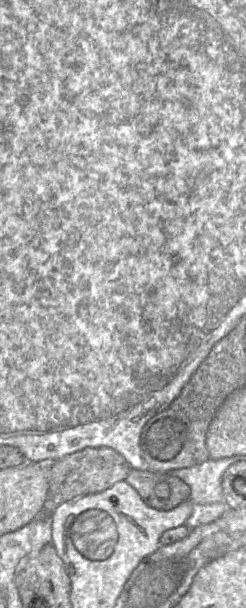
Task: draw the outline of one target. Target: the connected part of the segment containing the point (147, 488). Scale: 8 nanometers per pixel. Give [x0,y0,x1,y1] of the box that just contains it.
[125,469,191,510]

